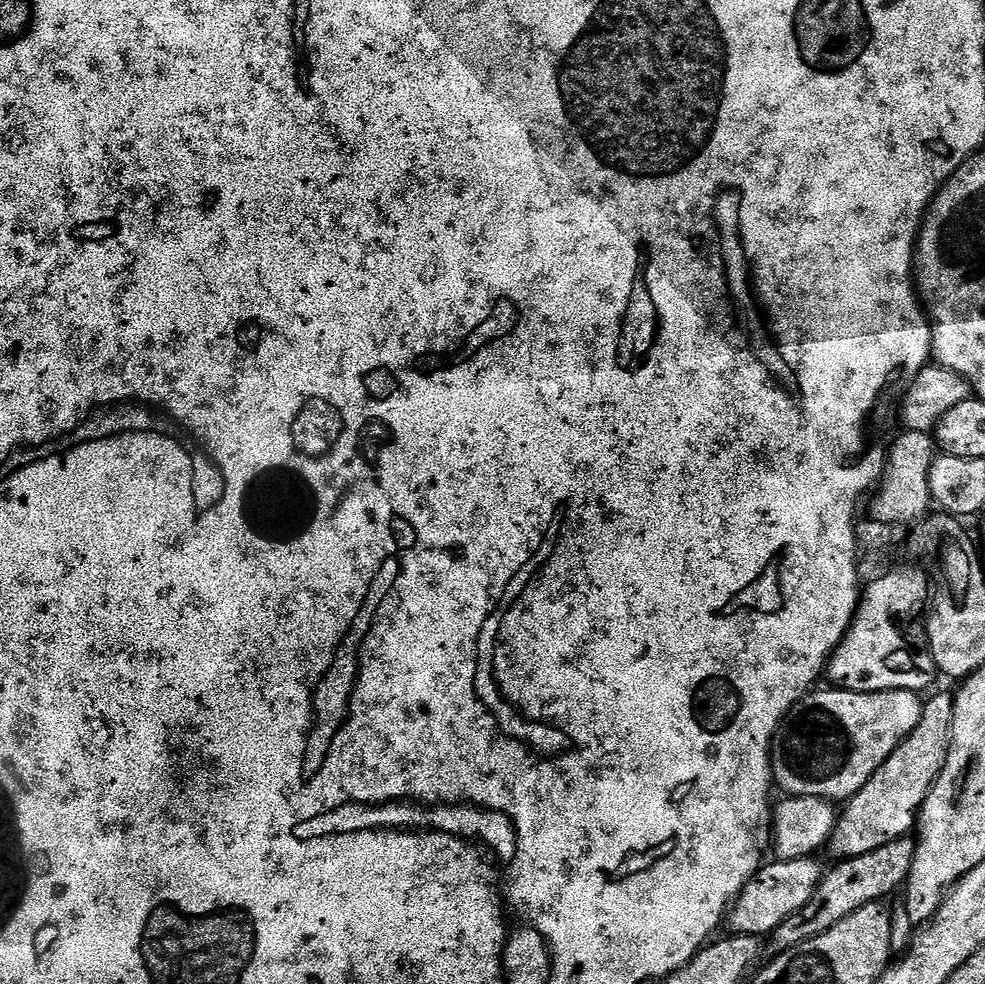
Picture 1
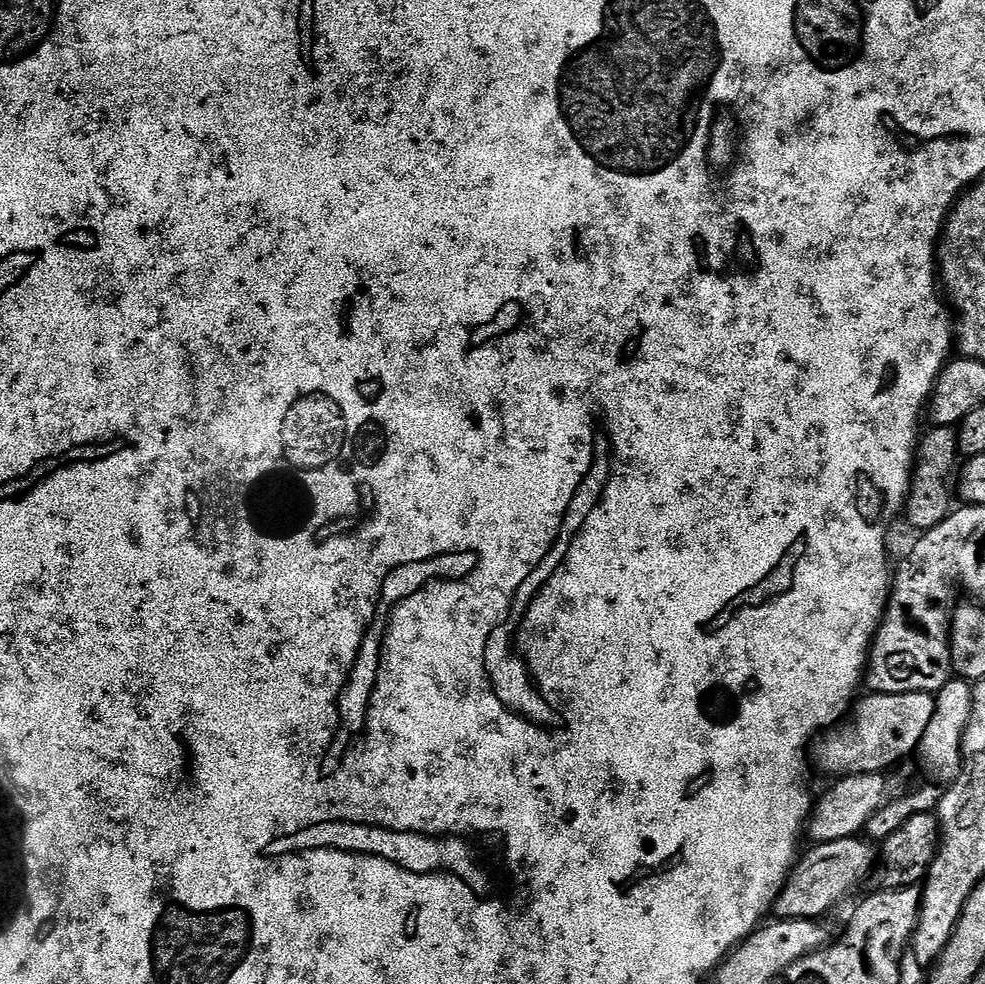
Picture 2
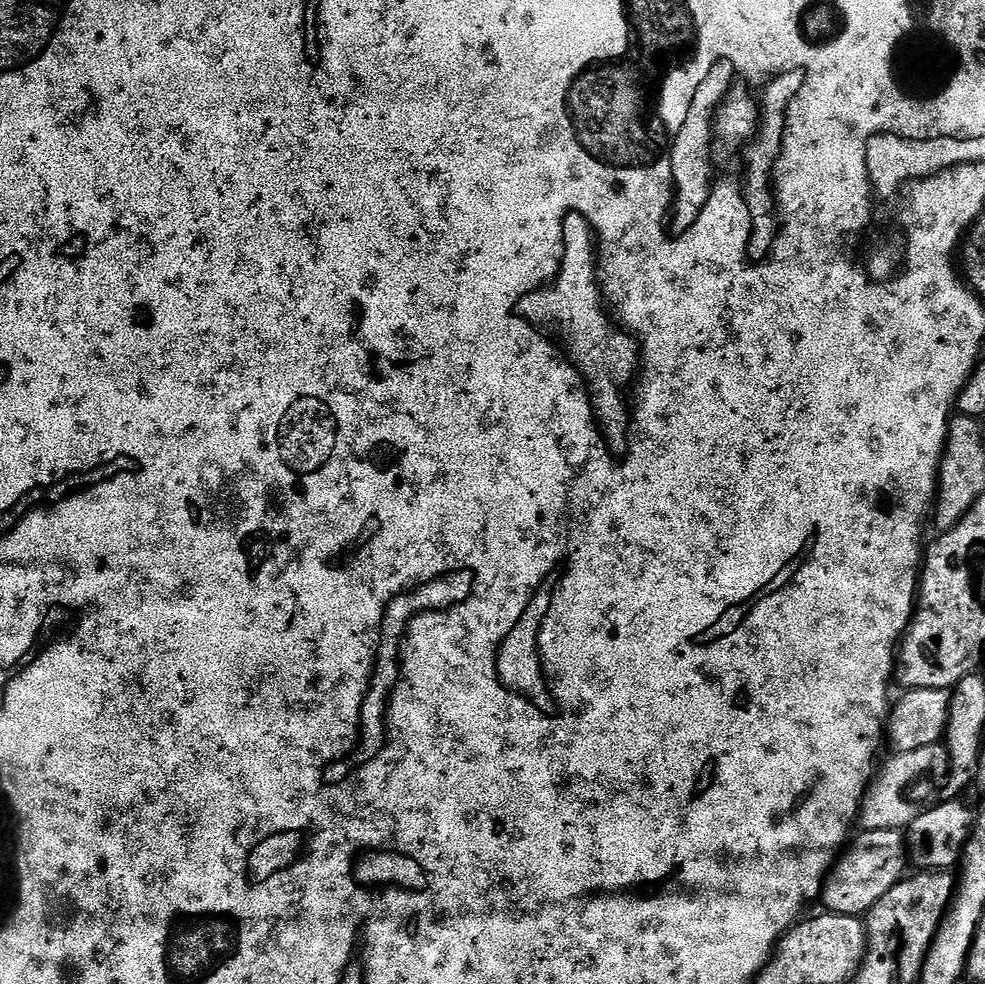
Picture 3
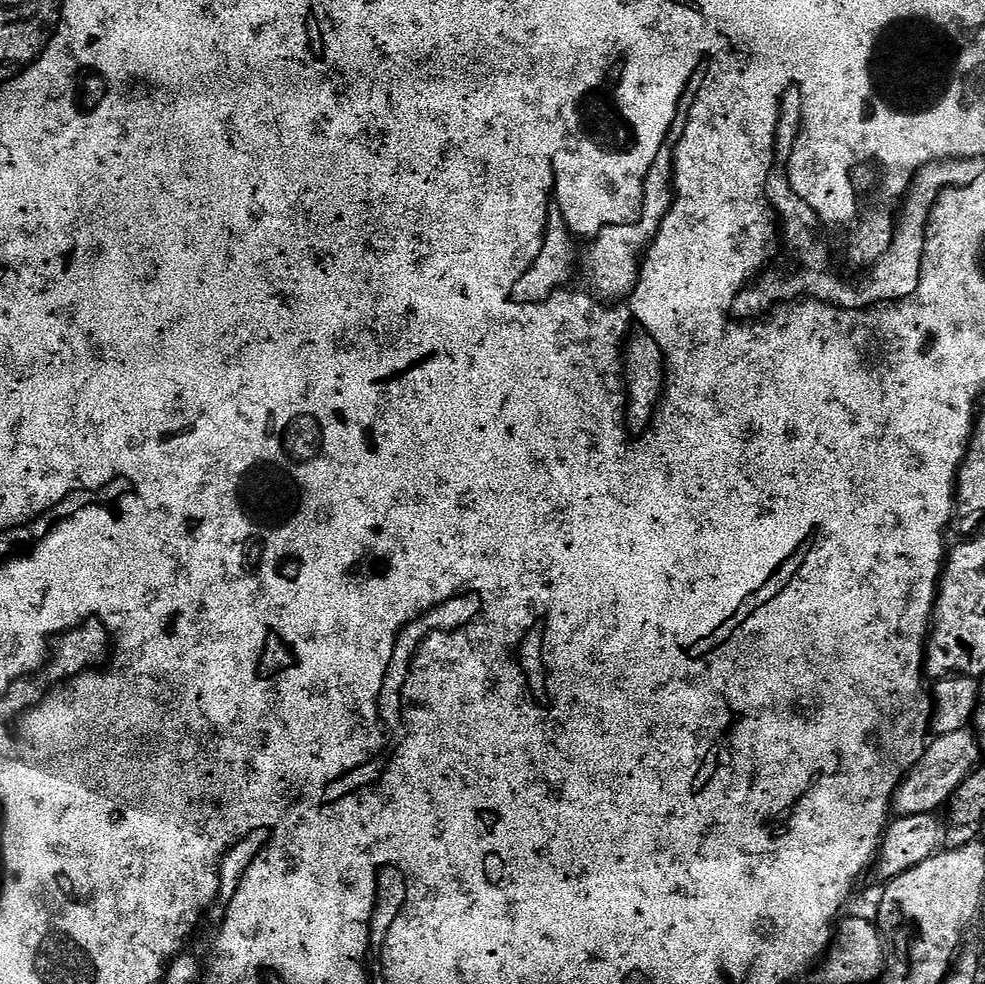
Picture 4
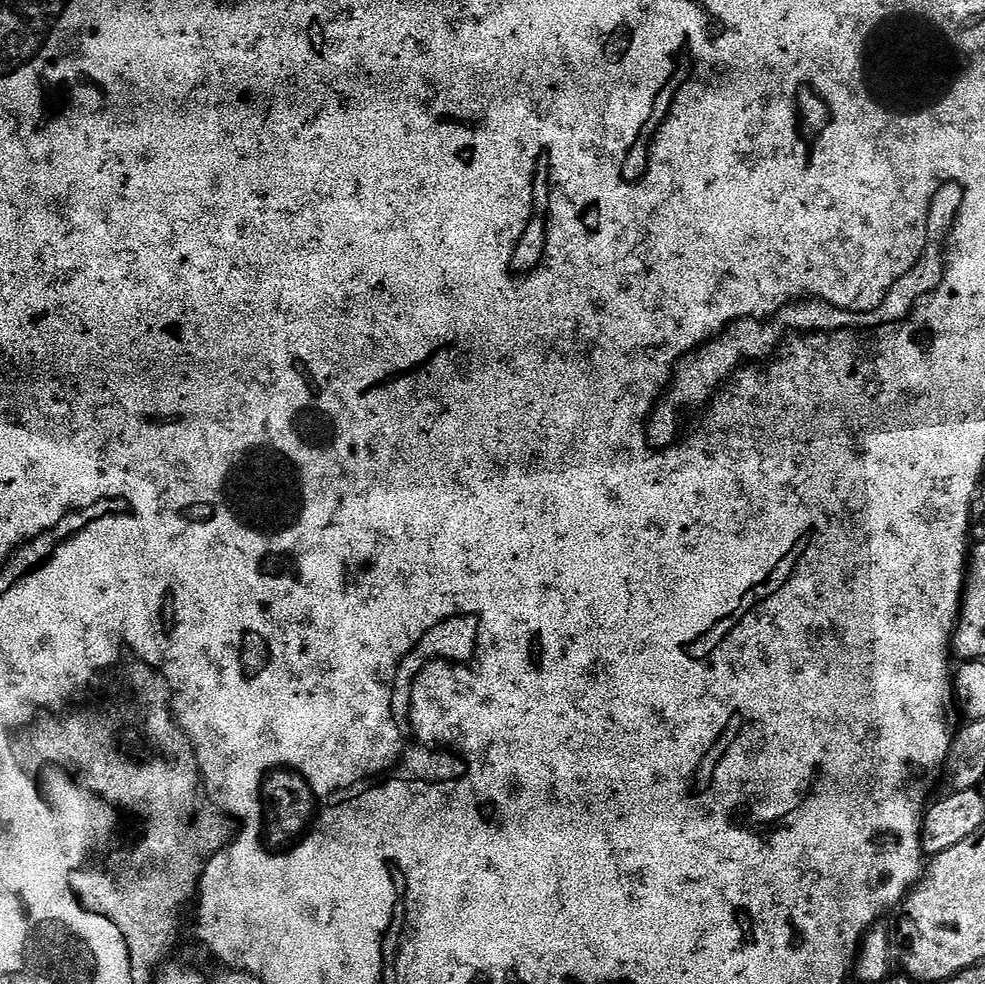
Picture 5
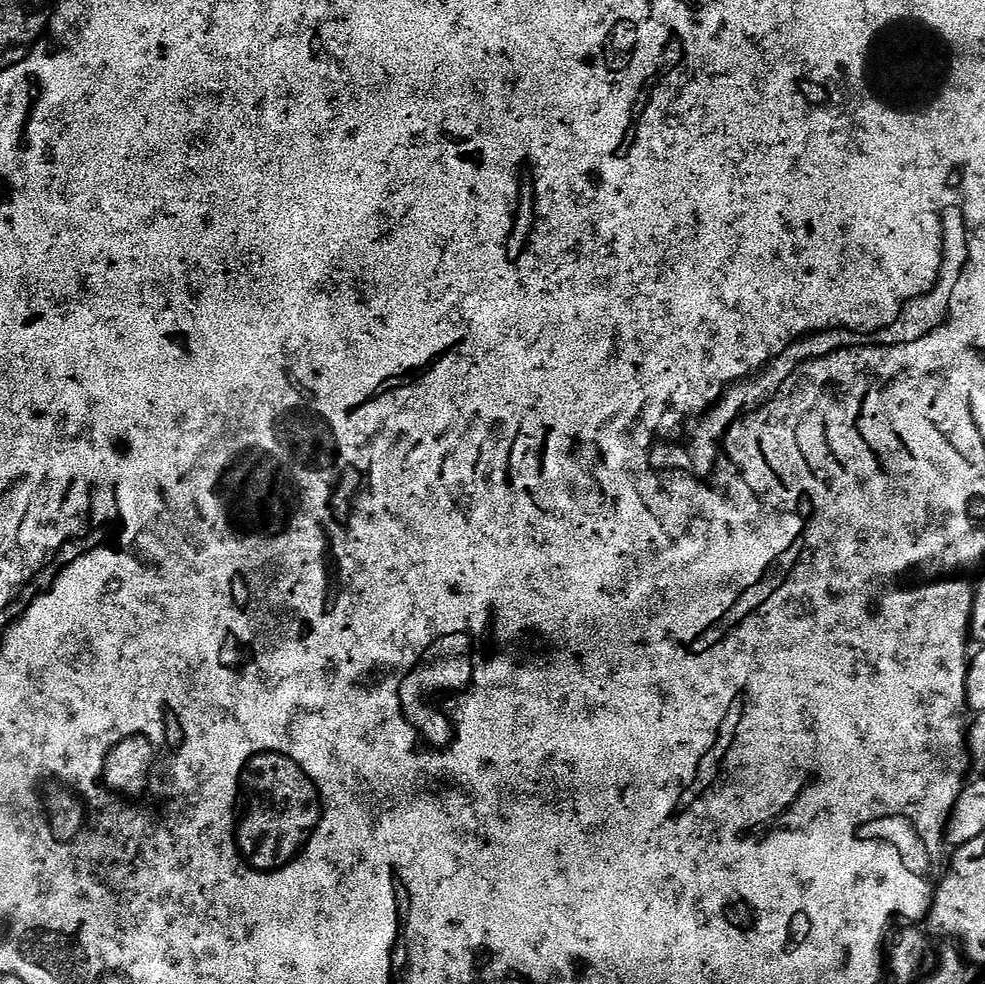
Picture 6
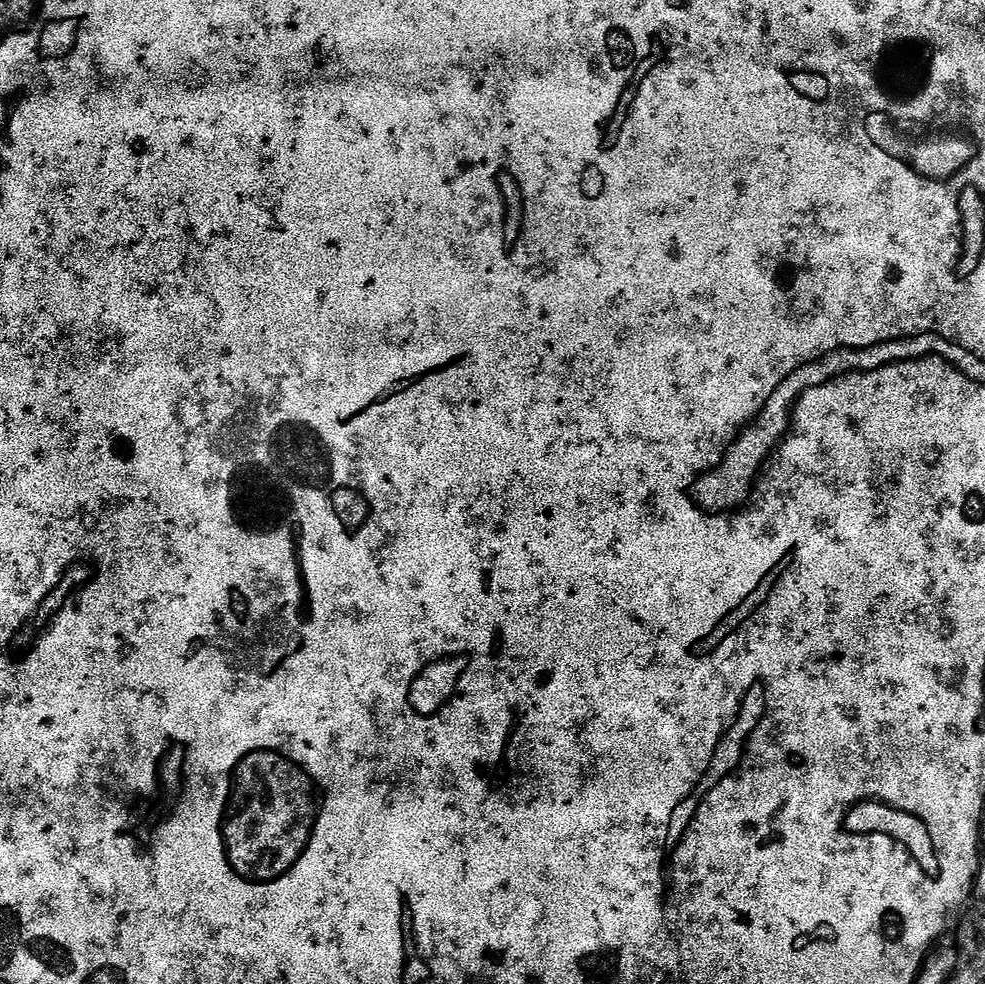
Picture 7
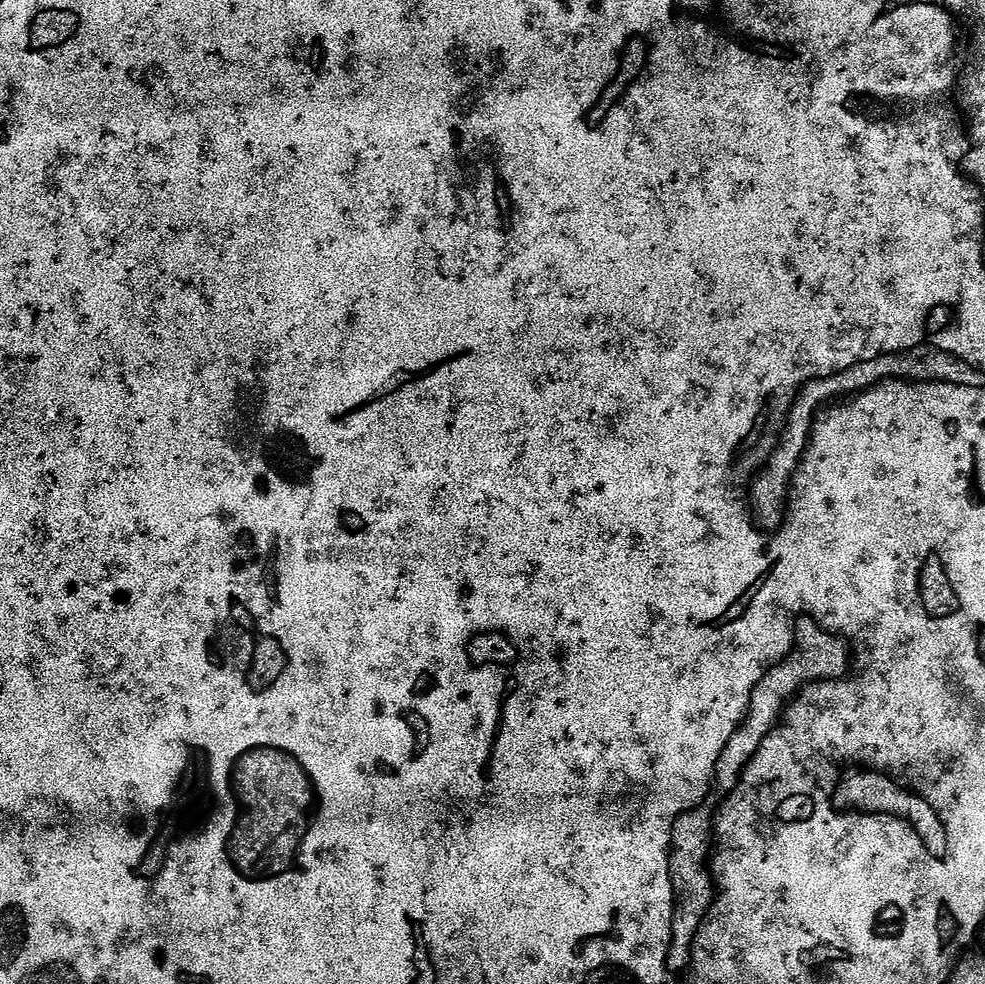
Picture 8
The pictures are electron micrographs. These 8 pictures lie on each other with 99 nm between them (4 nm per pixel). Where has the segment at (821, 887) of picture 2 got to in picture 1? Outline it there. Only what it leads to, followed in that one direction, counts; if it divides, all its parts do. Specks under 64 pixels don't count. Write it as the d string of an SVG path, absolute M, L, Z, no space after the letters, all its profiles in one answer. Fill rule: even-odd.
M819 859L778 860L765 863L754 879L740 892L730 908L731 931L742 936L771 937L786 918L798 914L818 890L826 875ZM772 863L772 864L771 864Z

